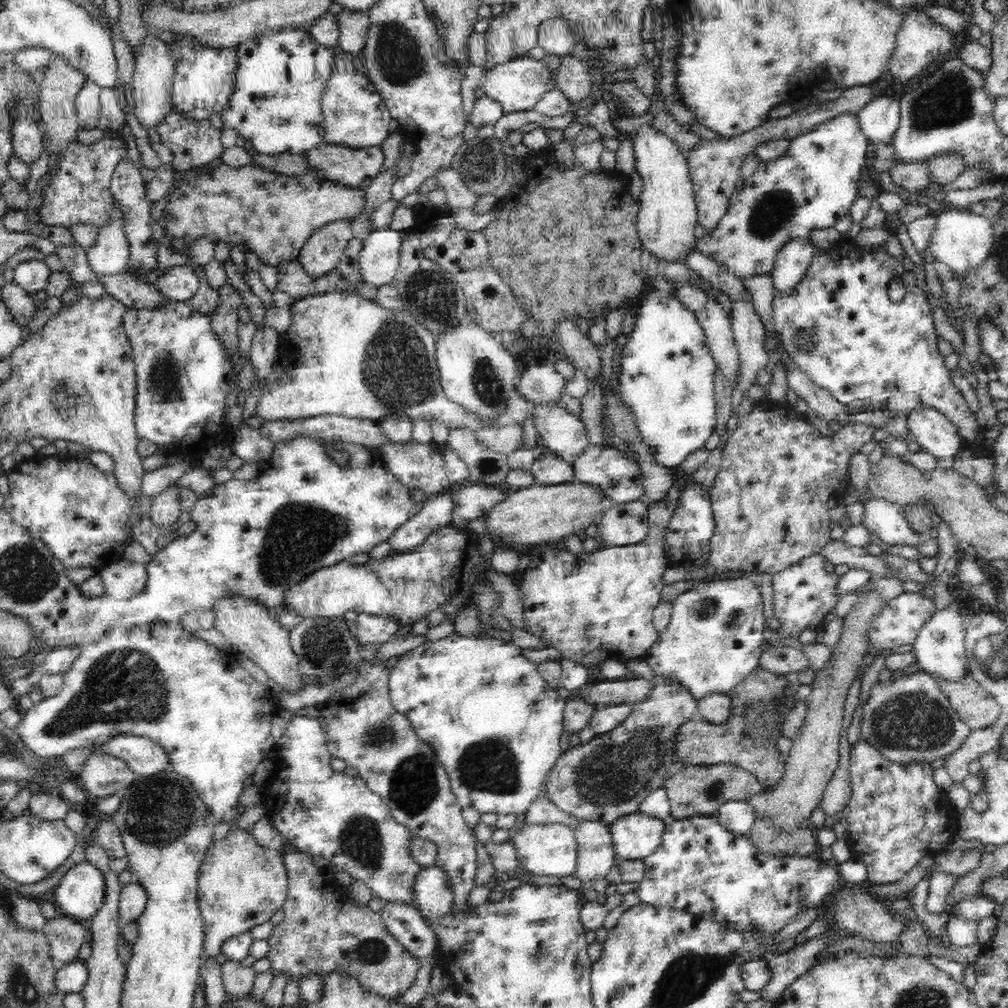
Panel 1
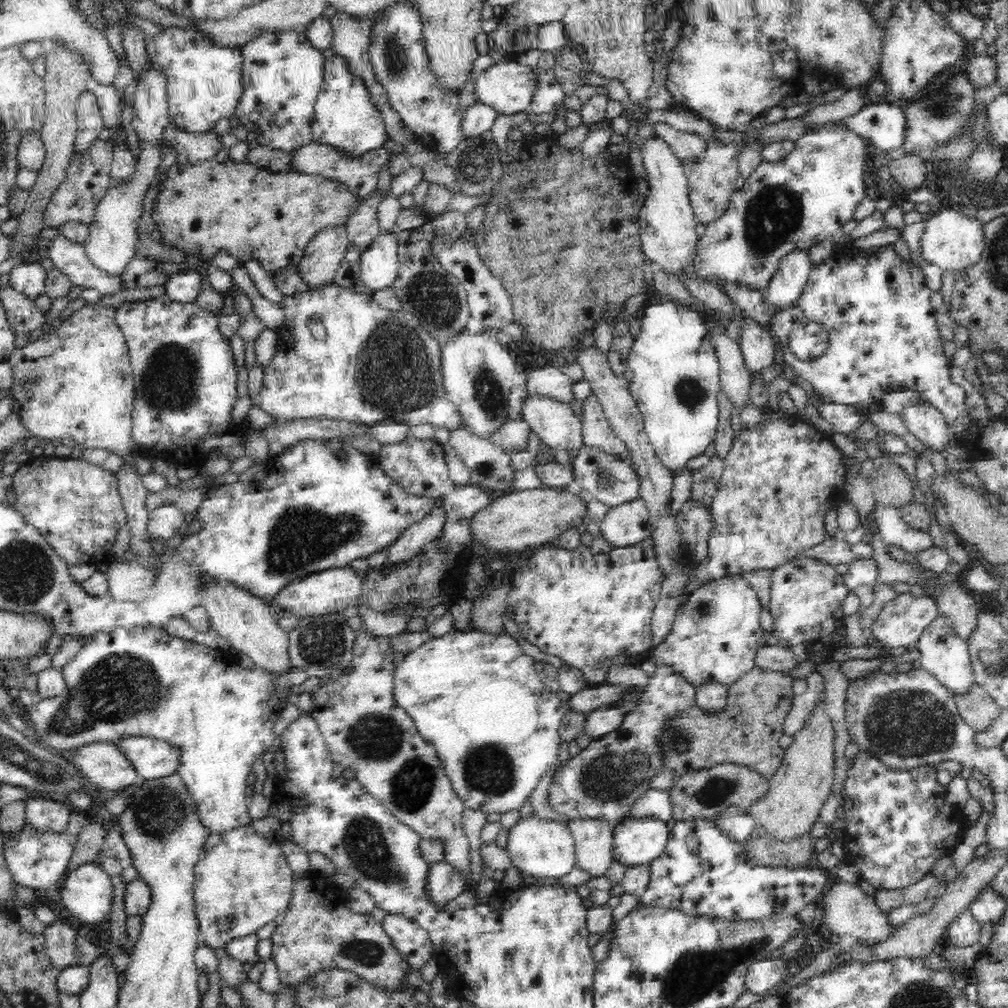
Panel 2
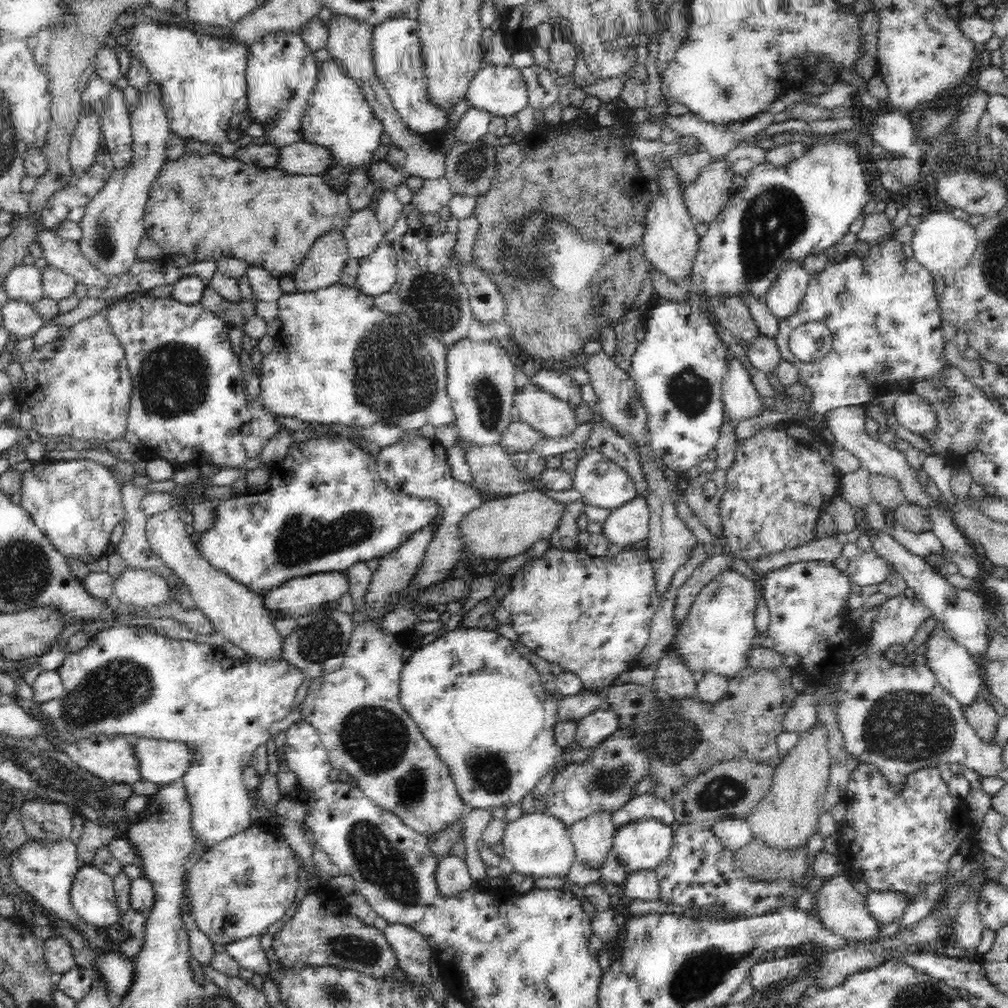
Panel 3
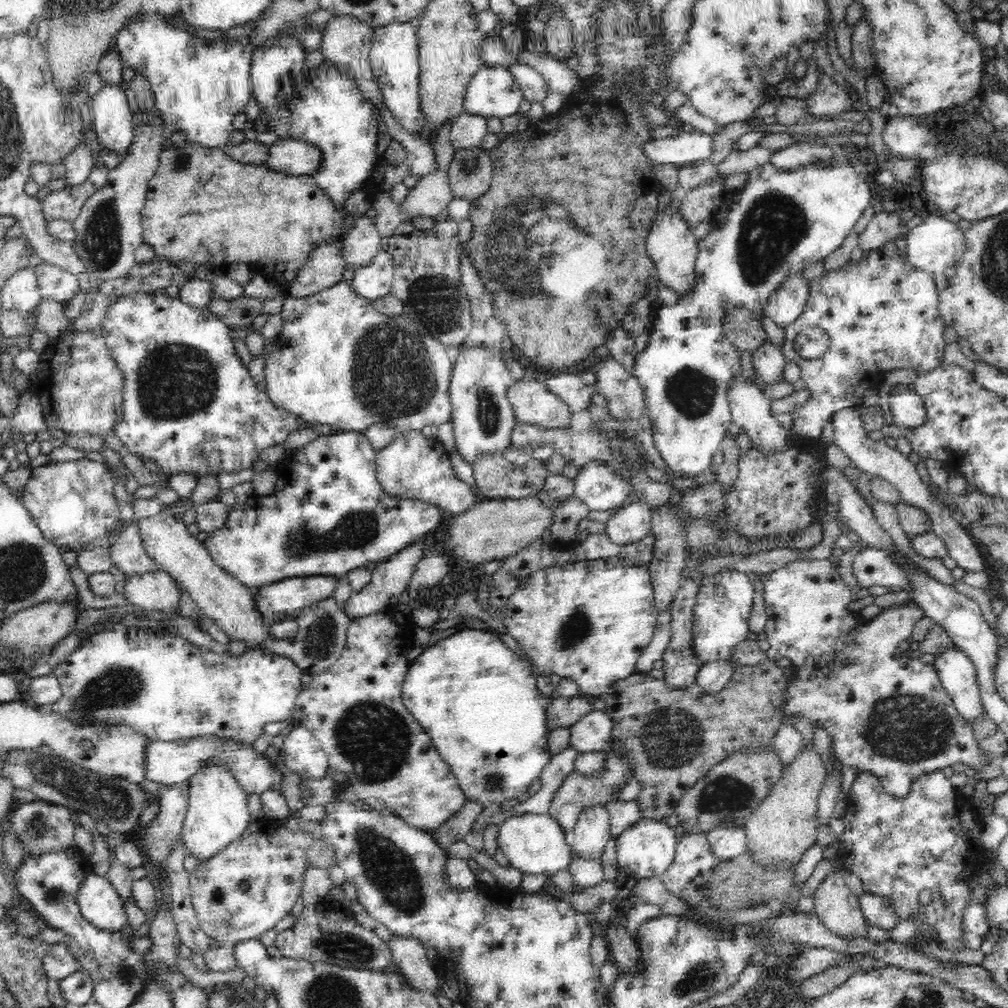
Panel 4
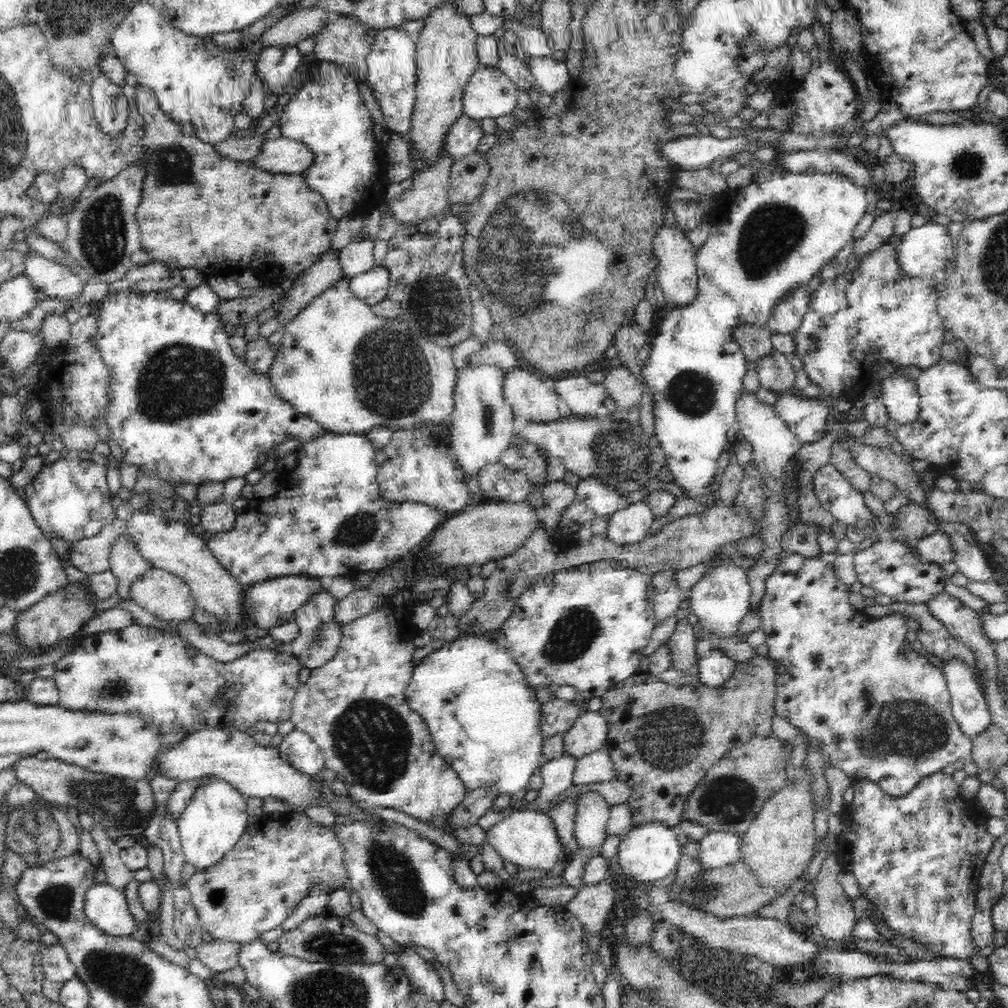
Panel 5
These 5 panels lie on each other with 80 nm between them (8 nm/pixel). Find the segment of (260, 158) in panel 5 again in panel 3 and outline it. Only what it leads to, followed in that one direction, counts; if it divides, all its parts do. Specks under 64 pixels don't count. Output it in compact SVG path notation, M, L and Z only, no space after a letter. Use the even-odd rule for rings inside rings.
M302 140L278 147L276 166L290 174L322 175L334 160L324 146Z

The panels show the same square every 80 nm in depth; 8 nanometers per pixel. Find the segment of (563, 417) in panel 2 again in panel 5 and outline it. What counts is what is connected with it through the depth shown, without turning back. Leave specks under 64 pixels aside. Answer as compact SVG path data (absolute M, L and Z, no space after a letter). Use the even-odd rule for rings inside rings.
M521 365L505 372L501 388L513 414L524 417L529 423L550 423L562 419L552 379L540 379L534 373L526 372Z

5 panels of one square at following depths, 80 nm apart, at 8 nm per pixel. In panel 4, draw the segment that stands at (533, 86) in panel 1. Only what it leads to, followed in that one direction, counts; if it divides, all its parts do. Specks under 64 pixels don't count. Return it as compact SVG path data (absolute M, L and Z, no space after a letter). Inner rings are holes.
M483 65L473 76L468 84L465 100L463 103L463 112L473 114L473 116L484 116L504 118L505 116L519 115L520 104L525 99L520 85L516 83L514 76L508 68L503 65Z

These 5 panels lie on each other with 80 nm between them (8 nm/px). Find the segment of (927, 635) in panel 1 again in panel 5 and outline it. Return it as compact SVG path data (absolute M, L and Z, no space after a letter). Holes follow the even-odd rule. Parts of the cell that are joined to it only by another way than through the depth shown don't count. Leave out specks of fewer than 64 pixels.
M950 657L939 662L939 666L947 678L954 719L964 735L973 739L992 723L982 687L978 686L972 667L964 659Z

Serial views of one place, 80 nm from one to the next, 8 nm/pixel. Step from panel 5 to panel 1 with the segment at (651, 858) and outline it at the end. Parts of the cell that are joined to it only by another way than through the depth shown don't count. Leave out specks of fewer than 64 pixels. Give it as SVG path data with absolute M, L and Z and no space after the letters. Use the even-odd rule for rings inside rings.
M634 812L618 818L610 826L616 859L640 861L649 857L661 845L666 826L658 818Z

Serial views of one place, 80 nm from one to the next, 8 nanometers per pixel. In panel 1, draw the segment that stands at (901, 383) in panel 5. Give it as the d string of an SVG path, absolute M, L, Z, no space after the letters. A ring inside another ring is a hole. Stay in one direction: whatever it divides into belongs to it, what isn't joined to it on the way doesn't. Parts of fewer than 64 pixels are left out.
M922 408L913 410L906 415L909 431L916 437L920 450L932 454L944 469L952 469L954 458L960 454L960 450L970 445L964 438L956 432L956 426L938 410L932 408Z

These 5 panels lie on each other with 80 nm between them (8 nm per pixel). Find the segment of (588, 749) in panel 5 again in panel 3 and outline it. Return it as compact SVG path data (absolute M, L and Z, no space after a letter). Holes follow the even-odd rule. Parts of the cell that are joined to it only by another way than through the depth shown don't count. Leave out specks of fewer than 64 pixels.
M610 709L592 711L592 714L588 714L578 721L575 738L579 742L577 746L591 751L610 737L615 730L618 730L618 726L620 726L620 721Z

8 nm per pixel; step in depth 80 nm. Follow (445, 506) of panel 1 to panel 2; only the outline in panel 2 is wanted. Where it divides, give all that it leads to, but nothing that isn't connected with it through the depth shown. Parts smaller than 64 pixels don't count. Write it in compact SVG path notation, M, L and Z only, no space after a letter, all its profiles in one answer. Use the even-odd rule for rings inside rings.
M439 502L437 503L430 516L404 529L402 536L391 544L384 565L395 565L406 562L414 556L422 556L424 546L440 535L445 525L445 510L441 508Z

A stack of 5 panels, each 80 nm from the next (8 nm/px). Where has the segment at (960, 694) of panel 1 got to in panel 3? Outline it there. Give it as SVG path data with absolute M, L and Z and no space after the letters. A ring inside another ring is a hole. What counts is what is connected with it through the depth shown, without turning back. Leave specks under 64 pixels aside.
M982 689L978 691L976 698L965 709L961 707L967 721L973 726L976 734L988 745L995 744L995 732L999 721L996 708L984 697Z

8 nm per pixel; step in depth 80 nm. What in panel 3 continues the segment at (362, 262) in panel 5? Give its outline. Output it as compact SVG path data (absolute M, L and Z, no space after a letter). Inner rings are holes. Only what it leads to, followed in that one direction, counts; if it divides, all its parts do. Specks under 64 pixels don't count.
M364 207L353 212L342 235L347 242L348 256L360 262L378 248L385 232L380 228L375 211Z

